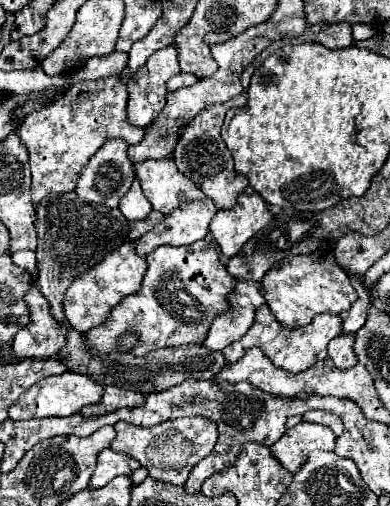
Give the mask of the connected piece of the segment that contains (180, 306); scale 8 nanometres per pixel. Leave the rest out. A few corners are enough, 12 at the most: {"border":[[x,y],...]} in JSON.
{"border":[[207,240],[159,246],[95,352],[203,344],[235,278]]}

